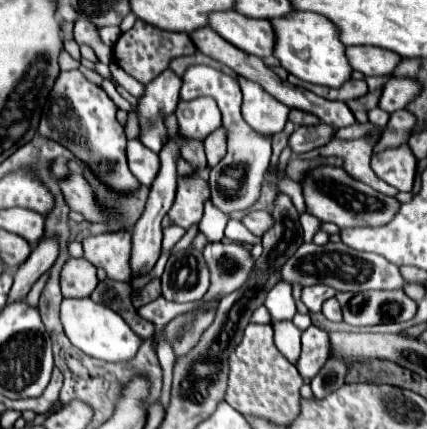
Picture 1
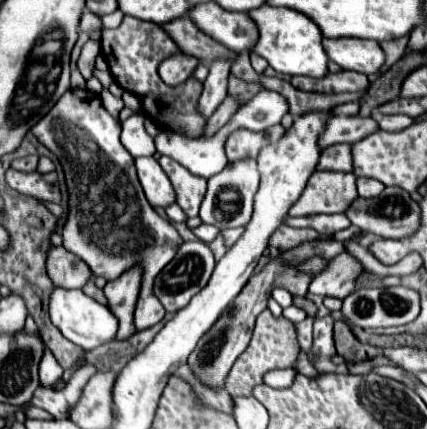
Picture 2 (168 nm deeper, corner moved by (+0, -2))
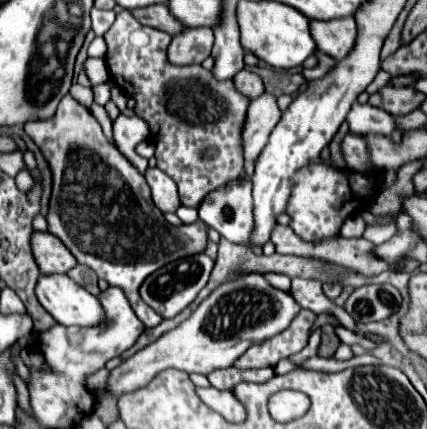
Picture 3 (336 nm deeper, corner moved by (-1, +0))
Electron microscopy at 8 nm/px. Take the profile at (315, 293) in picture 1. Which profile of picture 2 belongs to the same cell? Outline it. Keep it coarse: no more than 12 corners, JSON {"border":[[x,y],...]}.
{"border":[[345,250],[309,292],[343,300],[365,266]]}

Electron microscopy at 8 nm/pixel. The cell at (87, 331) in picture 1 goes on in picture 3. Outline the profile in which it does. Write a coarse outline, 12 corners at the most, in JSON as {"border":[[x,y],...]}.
{"border":[[42,274],[36,296],[58,324],[106,320],[100,300],[68,276]]}

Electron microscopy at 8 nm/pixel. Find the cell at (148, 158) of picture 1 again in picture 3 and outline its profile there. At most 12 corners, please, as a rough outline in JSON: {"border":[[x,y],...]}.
{"border":[[148,168],[144,176],[154,204],[164,214],[180,206],[168,174]]}

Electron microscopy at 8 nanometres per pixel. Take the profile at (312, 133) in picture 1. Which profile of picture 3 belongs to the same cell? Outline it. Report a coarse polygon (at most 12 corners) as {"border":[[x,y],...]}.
{"border":[[354,104],[346,116],[352,134],[394,130],[392,114]]}

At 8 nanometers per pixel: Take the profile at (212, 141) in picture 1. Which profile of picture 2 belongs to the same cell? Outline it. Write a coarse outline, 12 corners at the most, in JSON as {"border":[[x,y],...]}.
{"border":[[275,124],[265,132],[239,128],[229,134],[229,162],[257,158],[259,150],[283,136]]}

